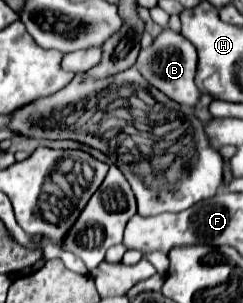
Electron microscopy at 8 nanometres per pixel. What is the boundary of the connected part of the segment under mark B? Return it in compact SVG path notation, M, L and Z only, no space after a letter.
M163 29L161 35L153 41L151 47L143 49L139 53L137 59L137 67L143 73L143 77L157 87L159 91L163 91L169 99L181 103L181 105L189 105L189 107L197 107L199 103L199 89L195 85L195 73L197 73L197 49L179 33L171 31L171 29Z

